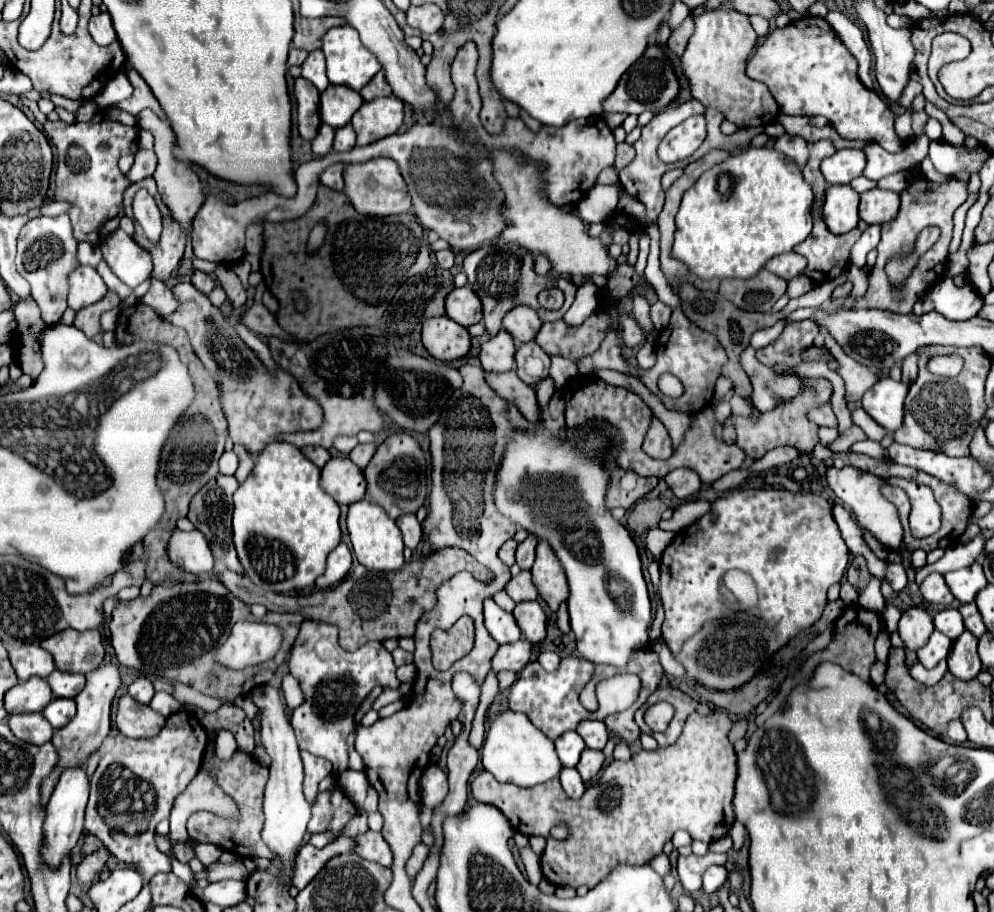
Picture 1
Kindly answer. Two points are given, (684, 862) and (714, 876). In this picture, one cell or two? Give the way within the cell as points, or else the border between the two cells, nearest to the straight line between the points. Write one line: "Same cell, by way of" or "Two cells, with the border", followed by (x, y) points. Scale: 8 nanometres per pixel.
Two cells, with the border (701, 893), (702, 878), (705, 874), (705, 871), (707, 871), (707, 869), (709, 867), (712, 867), (713, 865), (724, 865)

